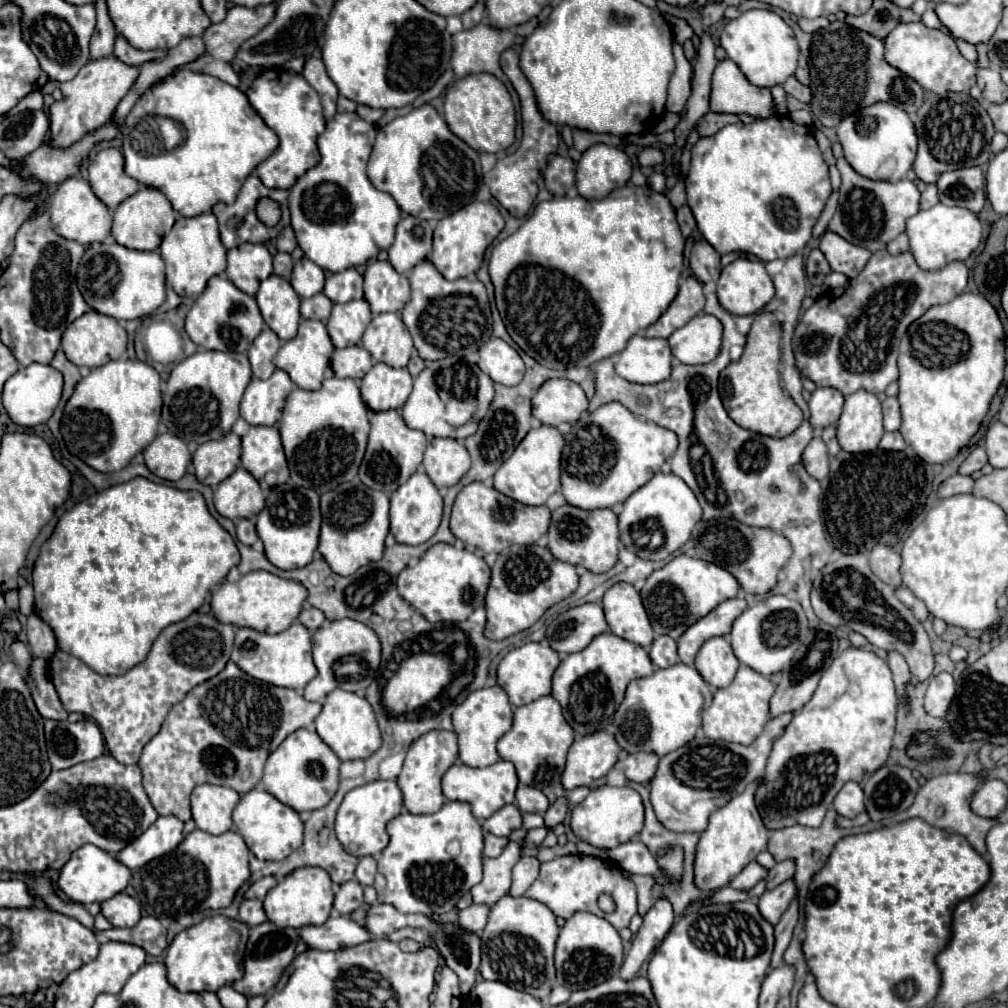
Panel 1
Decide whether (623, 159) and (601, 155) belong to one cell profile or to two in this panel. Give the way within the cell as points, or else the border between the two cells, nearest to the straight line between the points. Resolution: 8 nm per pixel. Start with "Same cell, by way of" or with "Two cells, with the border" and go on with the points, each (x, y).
Same cell, by way of (612, 156)

